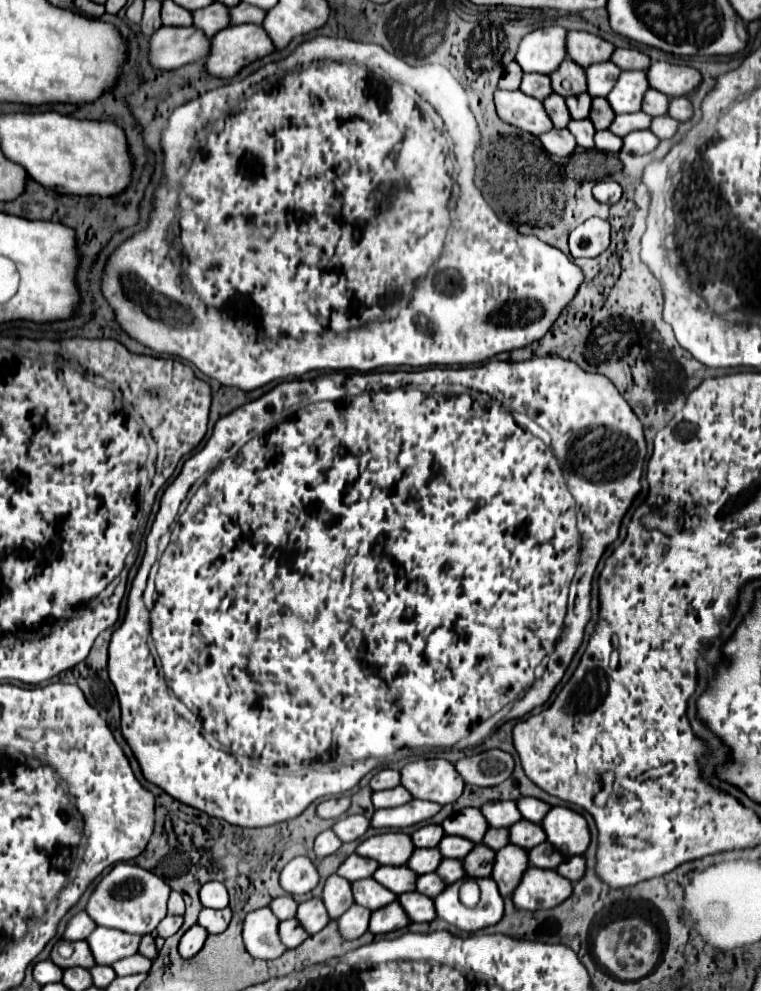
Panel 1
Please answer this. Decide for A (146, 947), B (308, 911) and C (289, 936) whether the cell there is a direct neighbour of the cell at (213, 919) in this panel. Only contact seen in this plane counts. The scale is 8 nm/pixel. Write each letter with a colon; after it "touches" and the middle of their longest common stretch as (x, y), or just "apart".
A: apart
B: apart
C: apart

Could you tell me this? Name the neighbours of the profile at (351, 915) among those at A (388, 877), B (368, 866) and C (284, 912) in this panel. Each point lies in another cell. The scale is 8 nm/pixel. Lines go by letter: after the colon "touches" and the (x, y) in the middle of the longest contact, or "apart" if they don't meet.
A: apart
B: apart
C: apart

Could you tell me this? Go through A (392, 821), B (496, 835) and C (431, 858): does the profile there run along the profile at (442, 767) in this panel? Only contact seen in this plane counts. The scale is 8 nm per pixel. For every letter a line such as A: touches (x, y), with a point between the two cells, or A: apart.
A: touches (428, 800)
B: apart
C: apart

